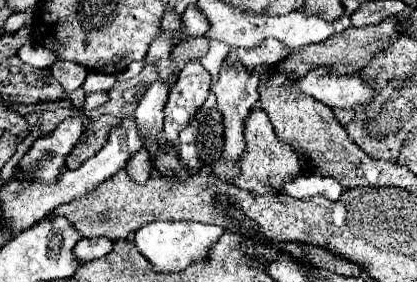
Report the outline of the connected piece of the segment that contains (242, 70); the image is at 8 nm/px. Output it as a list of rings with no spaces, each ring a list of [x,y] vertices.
[[[223,63],[219,69],[219,79],[211,85],[211,91],[217,97],[217,109],[223,115],[223,125],[225,125],[225,149],[221,159],[213,165],[213,175],[225,183],[231,183],[231,179],[237,175],[237,159],[245,153],[245,139],[243,139],[243,121],[247,113],[259,103],[259,91],[257,85],[261,81],[261,71],[259,69],[247,69],[243,65],[227,65]]]

